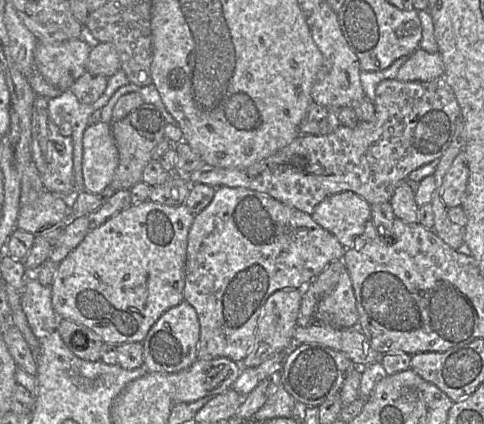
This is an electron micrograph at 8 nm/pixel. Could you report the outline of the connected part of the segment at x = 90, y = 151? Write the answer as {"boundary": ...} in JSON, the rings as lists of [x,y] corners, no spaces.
{"boundary":[[[98,122],[83,133],[83,191],[99,194],[110,186],[118,166],[118,150],[111,124]]]}

